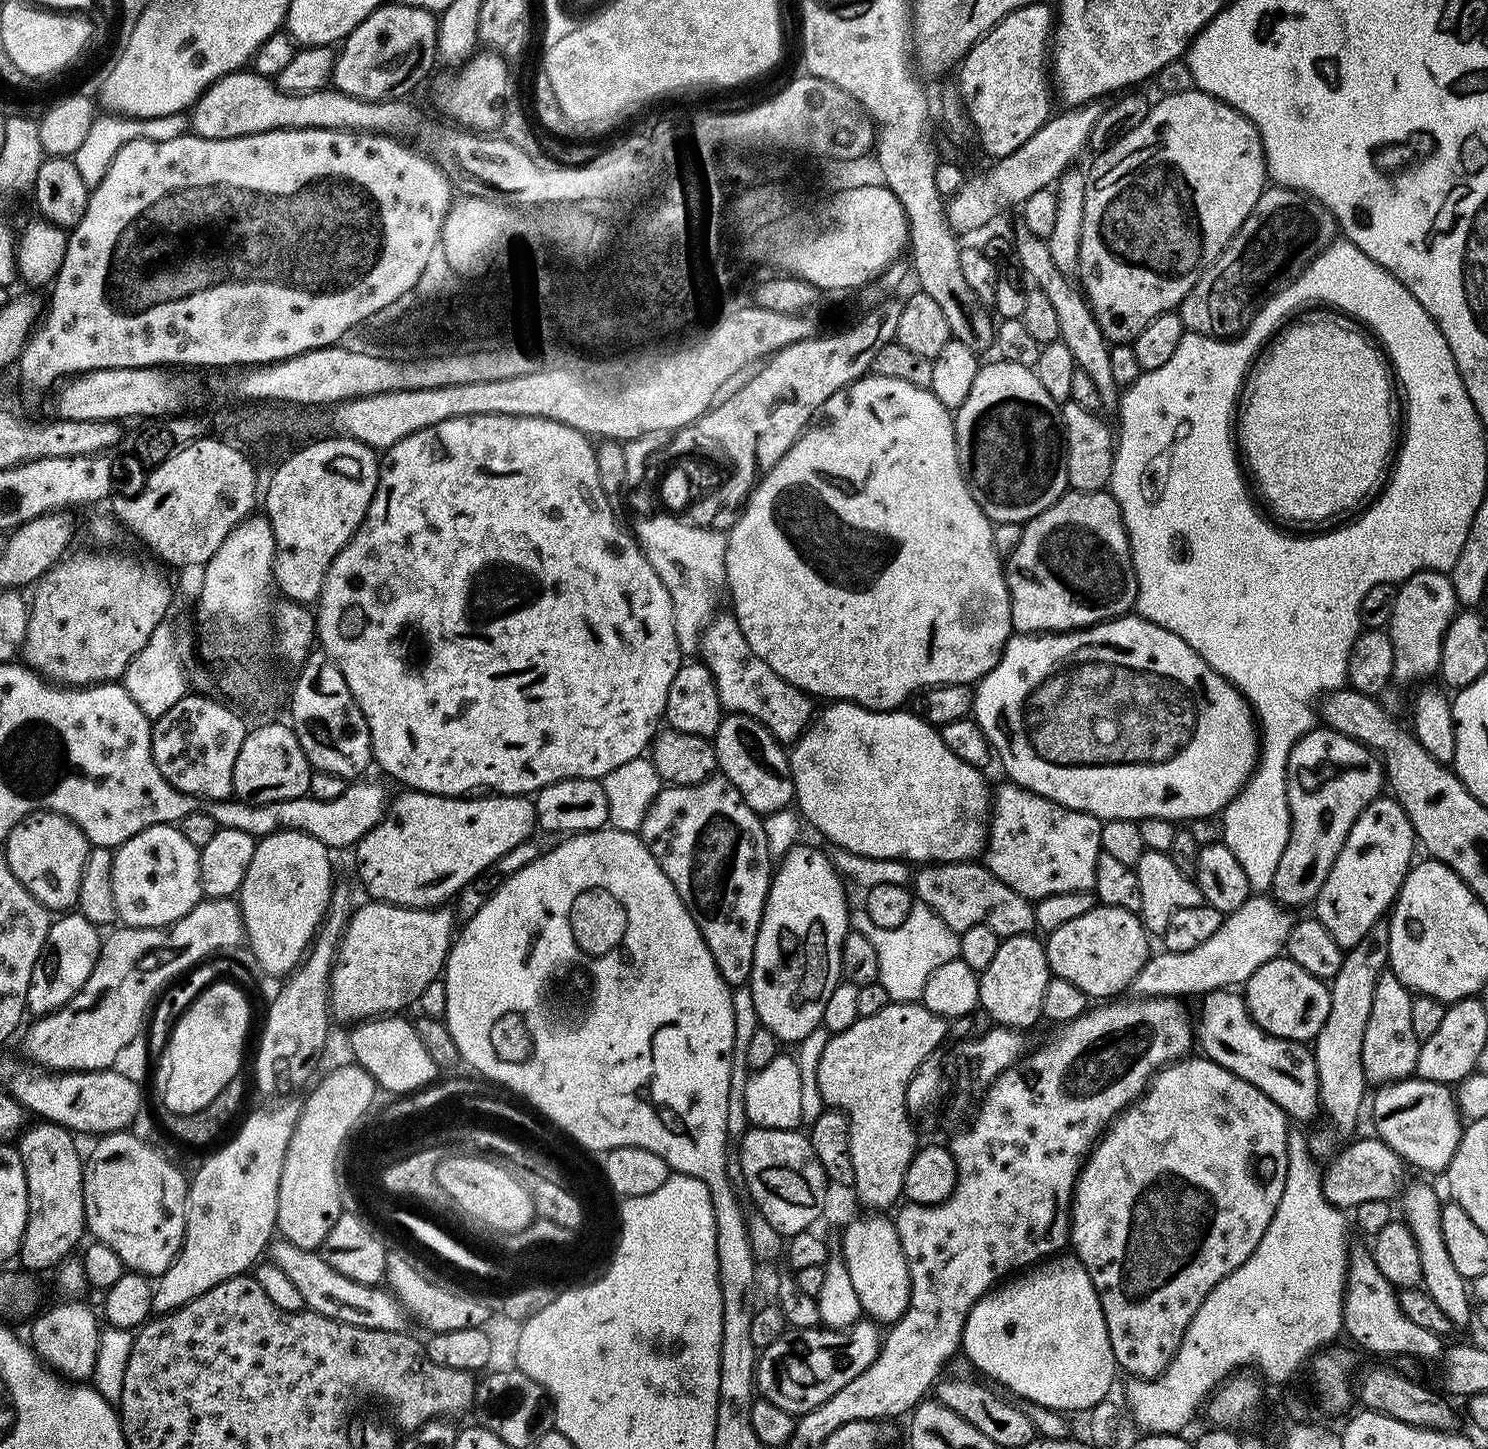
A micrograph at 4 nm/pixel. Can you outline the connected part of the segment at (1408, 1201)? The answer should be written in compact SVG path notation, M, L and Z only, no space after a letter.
M1416 1182L1403 1189L1400 1199L1402 1198L1402 1216L1403 1221L1411 1233L1414 1234L1415 1244L1418 1246L1419 1261L1422 1264L1421 1279L1425 1291L1428 1296L1434 1298L1434 1302L1438 1303L1439 1309L1446 1314L1451 1323L1460 1328L1460 1326L1466 1325L1469 1320L1472 1320L1472 1312L1470 1316L1470 1306L1467 1300L1470 1300L1470 1294L1468 1291L1467 1281L1459 1274L1458 1270L1454 1267L1454 1262L1450 1259L1450 1254L1447 1253L1446 1244L1442 1239L1441 1230L1441 1214L1442 1200L1439 1200L1435 1190L1428 1184L1422 1182Z

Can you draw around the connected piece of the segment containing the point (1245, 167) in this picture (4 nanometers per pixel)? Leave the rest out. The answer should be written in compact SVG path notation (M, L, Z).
M1191 91L1176 92L1173 96L1164 96L1158 102L1156 100L1144 121L1113 140L1103 152L1095 153L1096 161L1086 168L1075 275L1080 276L1078 284L1083 291L1084 299L1087 300L1102 334L1109 342L1131 342L1138 334L1142 334L1142 330L1146 330L1151 320L1158 318L1158 314L1179 309L1181 302L1186 298L1186 294L1190 294L1200 275L1220 257L1222 250L1226 250L1226 246L1242 226L1242 222L1246 222L1250 210L1254 210L1258 198L1264 193L1266 181L1269 179L1262 138L1255 126L1241 112L1234 110L1226 102L1214 98L1210 93Z

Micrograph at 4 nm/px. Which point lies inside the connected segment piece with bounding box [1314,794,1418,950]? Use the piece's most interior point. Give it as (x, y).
(1362, 886)

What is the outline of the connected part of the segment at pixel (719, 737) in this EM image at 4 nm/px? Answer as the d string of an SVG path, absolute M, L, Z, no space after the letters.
M725 715L724 721L716 731L714 743L719 775L725 776L734 786L734 790L738 790L738 794L742 794L742 802L746 802L746 806L750 806L750 810L754 810L757 816L765 818L771 816L773 812L785 811L793 803L796 791L788 765L788 752L776 745L777 737L772 736L753 716Z

